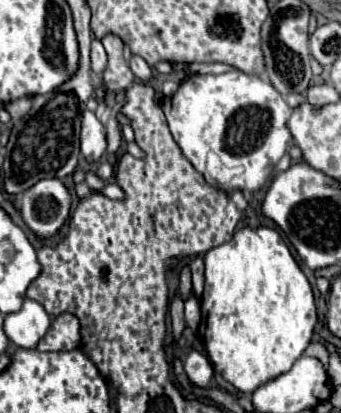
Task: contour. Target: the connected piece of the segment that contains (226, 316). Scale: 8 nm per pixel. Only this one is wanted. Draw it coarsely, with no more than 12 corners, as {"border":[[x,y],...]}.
{"border":[[282,235],[204,255],[200,339],[242,393],[286,373],[318,321]]}

